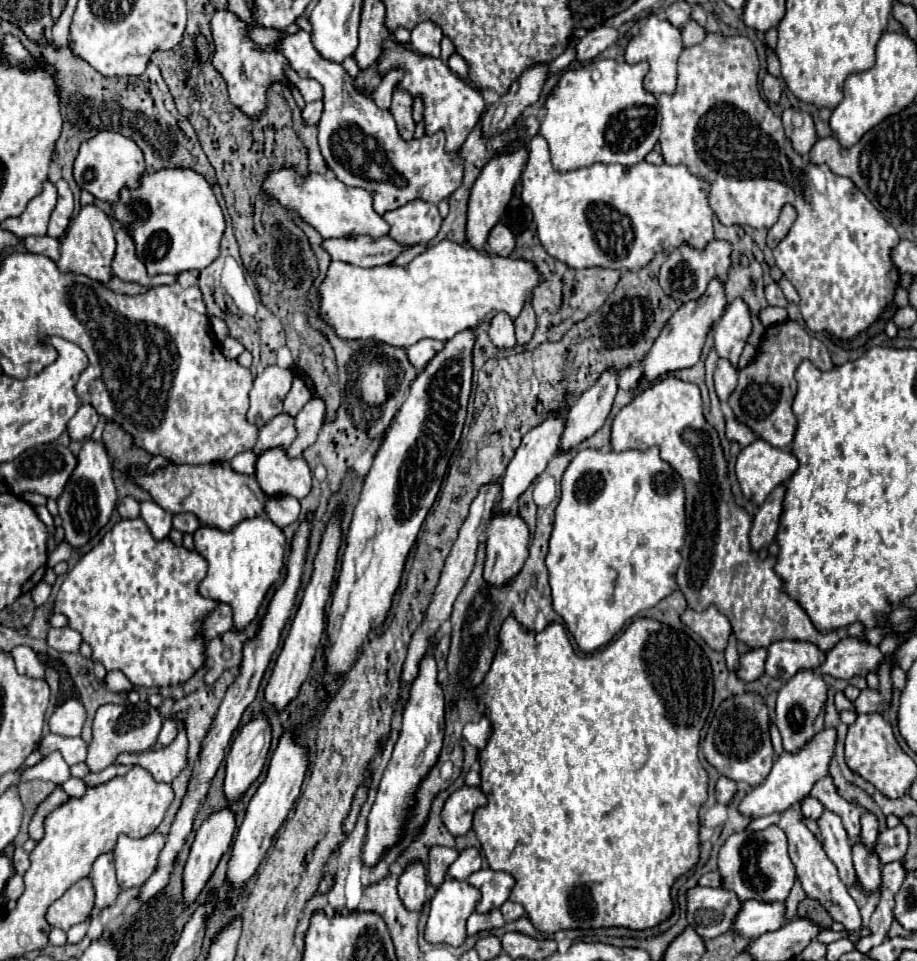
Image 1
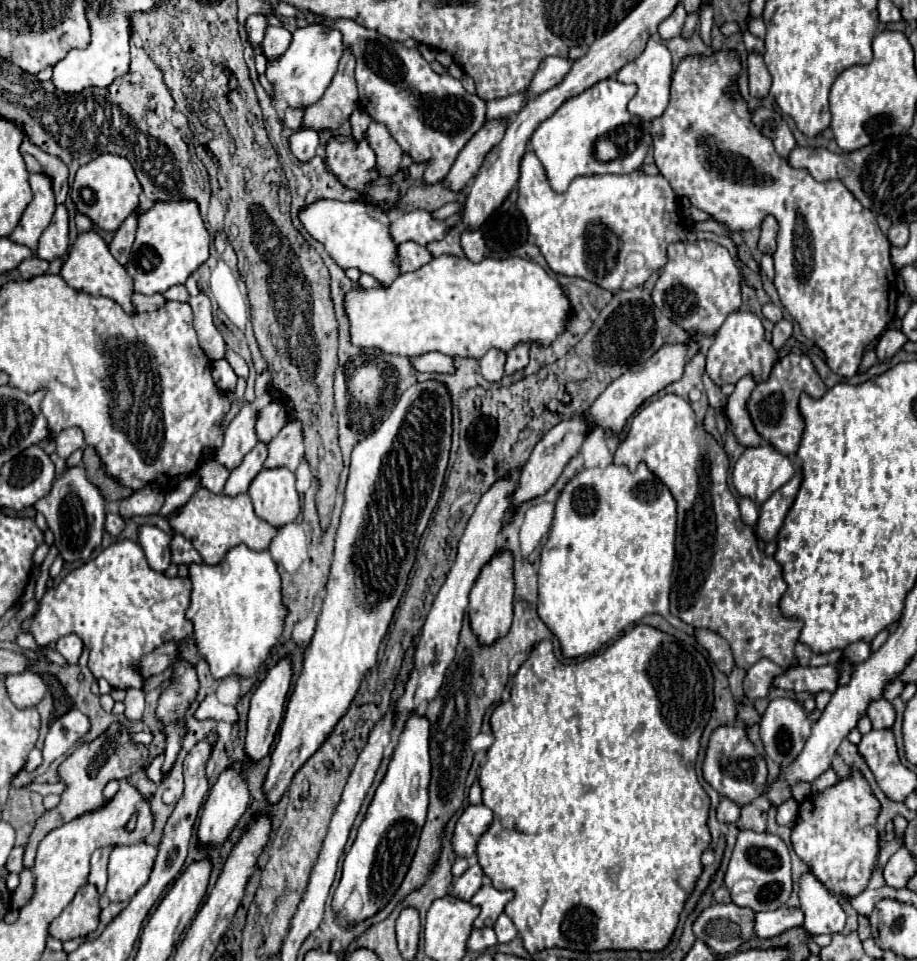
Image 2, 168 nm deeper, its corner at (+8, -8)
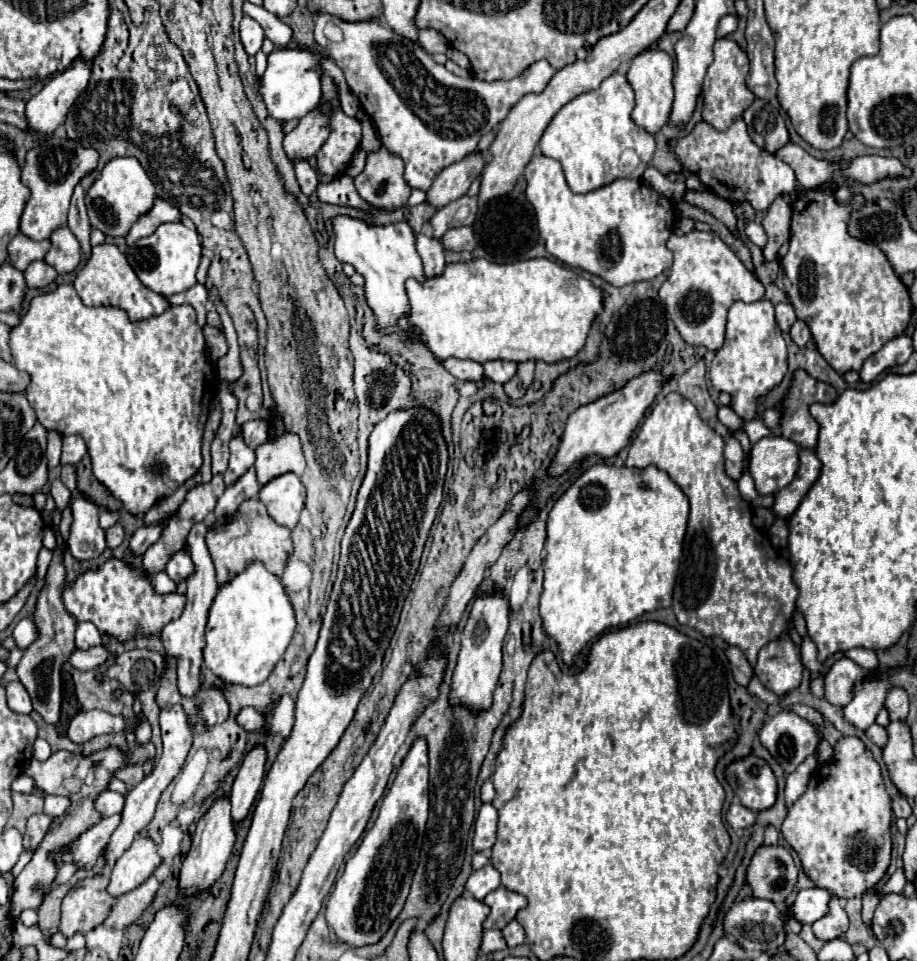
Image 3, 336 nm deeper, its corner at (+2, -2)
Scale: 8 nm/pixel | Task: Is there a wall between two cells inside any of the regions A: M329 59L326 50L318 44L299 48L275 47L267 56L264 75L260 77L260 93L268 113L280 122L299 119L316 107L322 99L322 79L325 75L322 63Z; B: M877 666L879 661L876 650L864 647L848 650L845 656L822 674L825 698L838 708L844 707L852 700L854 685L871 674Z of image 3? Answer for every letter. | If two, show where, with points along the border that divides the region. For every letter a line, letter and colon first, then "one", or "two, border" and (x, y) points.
A: one
B: two, border (845, 656), (858, 664), (871, 671)

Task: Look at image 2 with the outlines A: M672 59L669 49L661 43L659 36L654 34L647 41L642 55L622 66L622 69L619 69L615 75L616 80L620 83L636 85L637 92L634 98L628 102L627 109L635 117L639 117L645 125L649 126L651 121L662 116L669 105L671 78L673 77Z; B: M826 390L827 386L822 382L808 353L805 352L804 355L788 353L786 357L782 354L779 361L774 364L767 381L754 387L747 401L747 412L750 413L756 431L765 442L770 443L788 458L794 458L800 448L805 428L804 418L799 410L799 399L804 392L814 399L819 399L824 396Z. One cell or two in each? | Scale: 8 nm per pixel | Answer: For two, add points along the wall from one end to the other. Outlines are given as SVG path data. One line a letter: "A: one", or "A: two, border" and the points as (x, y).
A: one
B: one

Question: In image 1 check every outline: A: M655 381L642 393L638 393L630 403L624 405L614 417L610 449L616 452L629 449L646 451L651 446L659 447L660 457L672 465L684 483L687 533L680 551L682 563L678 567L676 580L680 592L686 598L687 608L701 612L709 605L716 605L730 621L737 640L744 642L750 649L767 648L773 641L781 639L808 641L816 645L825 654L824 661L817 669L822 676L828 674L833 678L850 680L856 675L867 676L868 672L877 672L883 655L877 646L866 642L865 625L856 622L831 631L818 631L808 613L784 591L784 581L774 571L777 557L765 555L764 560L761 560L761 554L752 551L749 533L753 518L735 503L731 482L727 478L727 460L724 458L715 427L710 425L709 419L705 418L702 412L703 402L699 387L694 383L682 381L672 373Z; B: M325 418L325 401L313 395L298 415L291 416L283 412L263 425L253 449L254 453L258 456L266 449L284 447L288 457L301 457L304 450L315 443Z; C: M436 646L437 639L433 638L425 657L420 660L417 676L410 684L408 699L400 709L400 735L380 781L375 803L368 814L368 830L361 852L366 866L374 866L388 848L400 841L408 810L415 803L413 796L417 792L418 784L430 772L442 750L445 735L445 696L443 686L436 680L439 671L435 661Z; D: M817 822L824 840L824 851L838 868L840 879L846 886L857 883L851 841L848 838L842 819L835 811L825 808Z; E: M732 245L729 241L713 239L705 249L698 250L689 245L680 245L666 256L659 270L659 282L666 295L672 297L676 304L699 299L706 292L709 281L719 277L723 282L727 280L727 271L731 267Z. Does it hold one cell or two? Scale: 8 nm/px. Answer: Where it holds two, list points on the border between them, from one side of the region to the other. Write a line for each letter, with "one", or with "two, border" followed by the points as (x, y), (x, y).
A: two, border (865, 642), (858, 638), (847, 636), (840, 639), (824, 653)
B: two, border (295, 416), (294, 426), (297, 435), (286, 448)
C: one
D: one
E: one

